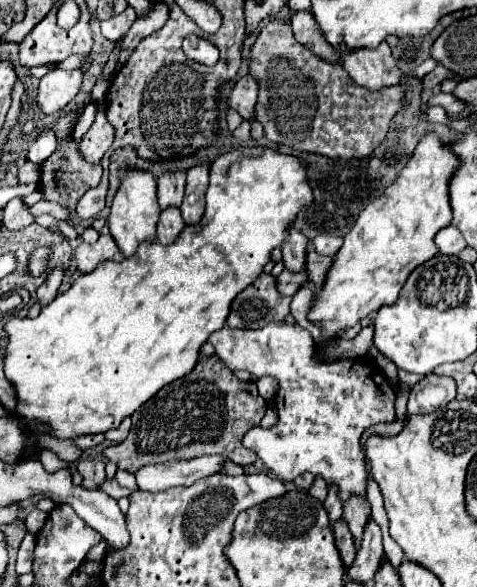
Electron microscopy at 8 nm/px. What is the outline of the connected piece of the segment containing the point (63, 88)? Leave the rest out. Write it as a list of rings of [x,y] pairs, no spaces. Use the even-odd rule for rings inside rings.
[[[78,69],[50,71],[38,83],[38,95],[36,95],[38,109],[44,115],[58,113],[74,99],[74,95],[80,91],[80,85],[82,85],[82,73],[78,73]]]

